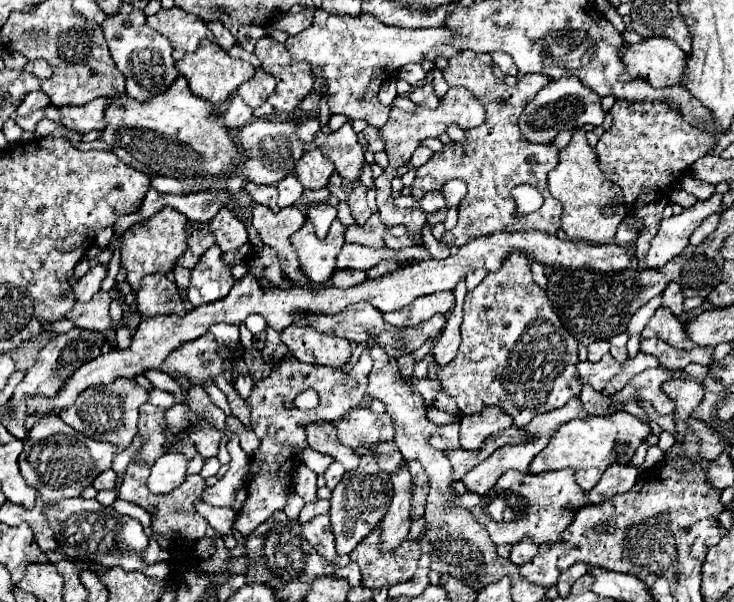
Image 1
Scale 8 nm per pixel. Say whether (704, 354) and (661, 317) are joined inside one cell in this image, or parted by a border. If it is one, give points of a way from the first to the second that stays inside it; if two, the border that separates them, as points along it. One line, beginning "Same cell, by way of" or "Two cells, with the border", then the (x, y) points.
Two cells, with the border (641, 339), (660, 339), (663, 340), (666, 344), (671, 344), (674, 348), (684, 350), (693, 350), (697, 347)

